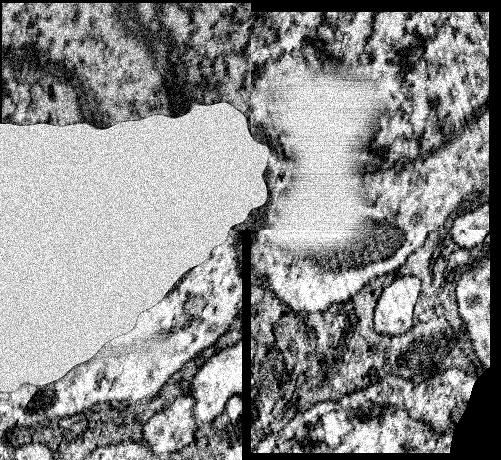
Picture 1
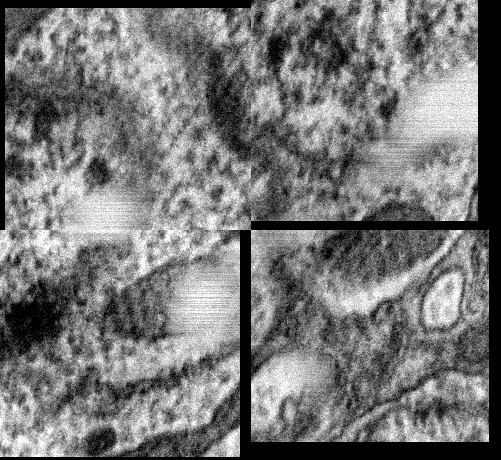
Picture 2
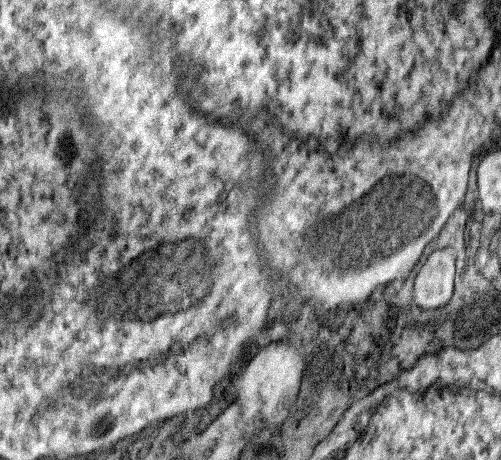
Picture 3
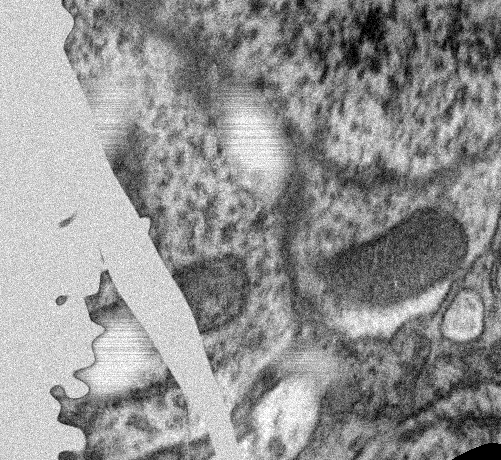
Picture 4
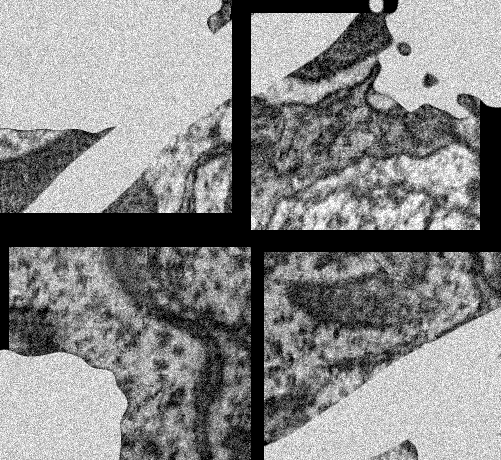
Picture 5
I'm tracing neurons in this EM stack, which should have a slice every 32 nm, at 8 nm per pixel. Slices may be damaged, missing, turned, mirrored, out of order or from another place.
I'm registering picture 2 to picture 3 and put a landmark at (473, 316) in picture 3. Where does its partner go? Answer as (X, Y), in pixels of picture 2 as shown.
(477, 340)

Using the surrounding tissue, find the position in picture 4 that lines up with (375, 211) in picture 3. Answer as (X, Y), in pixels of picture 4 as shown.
(405, 245)

